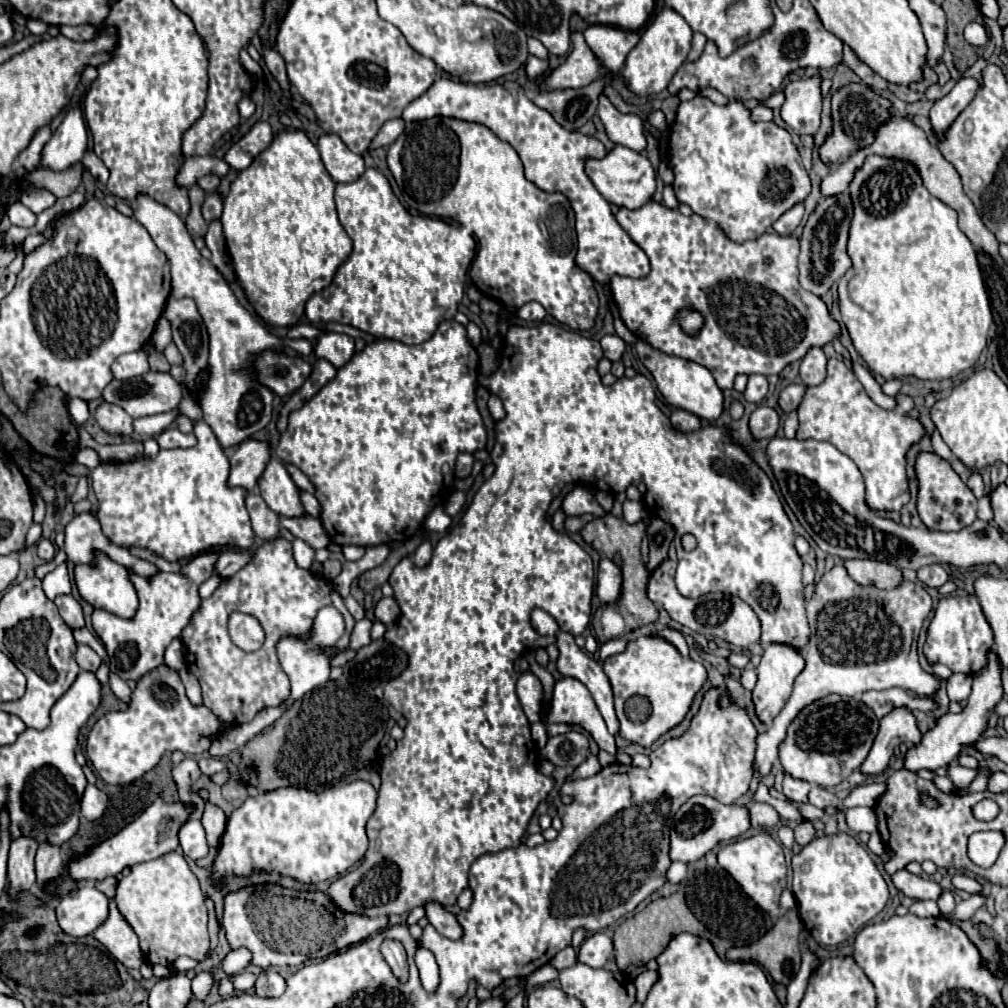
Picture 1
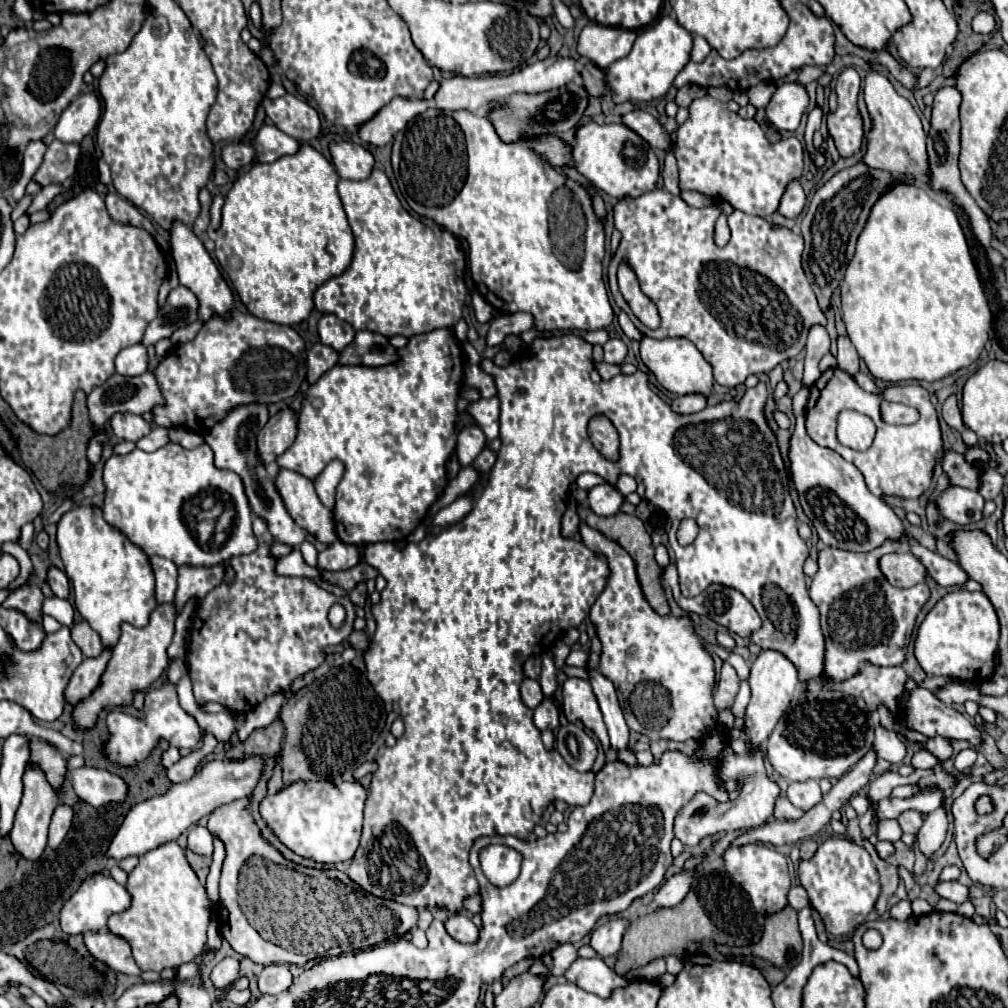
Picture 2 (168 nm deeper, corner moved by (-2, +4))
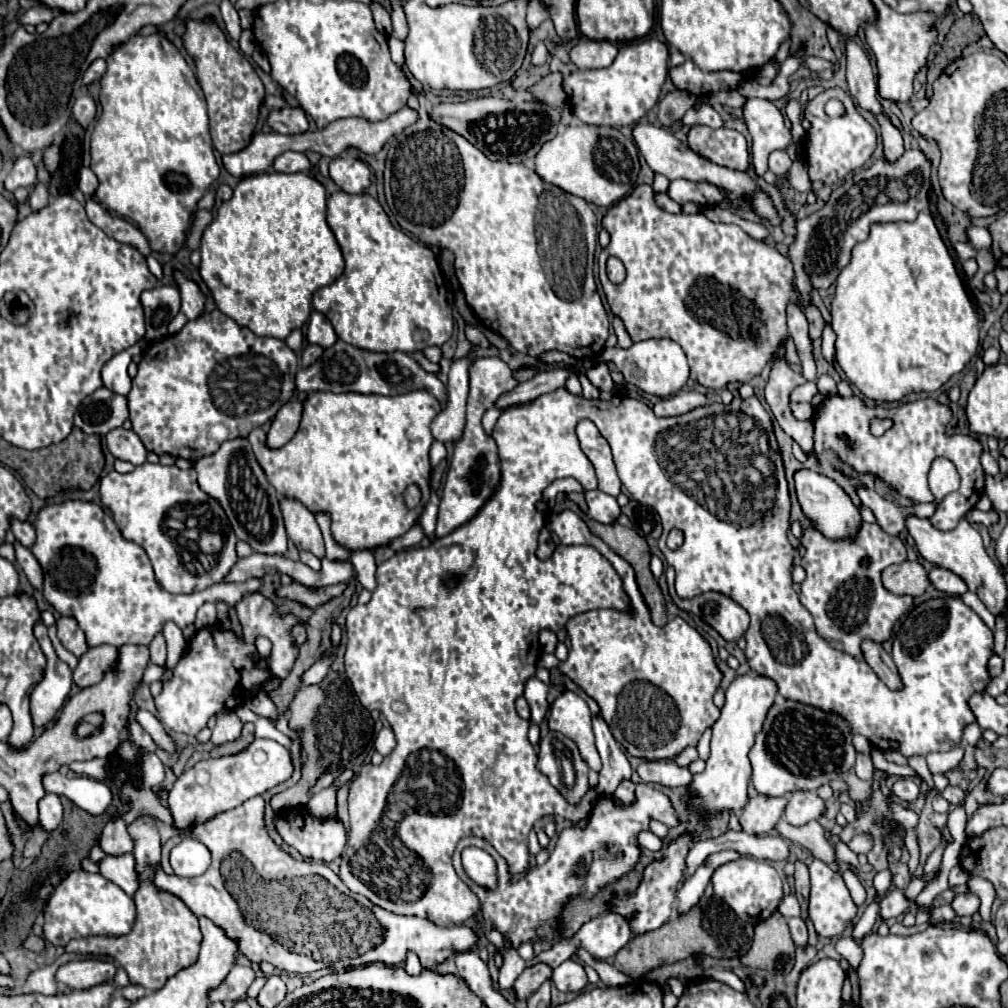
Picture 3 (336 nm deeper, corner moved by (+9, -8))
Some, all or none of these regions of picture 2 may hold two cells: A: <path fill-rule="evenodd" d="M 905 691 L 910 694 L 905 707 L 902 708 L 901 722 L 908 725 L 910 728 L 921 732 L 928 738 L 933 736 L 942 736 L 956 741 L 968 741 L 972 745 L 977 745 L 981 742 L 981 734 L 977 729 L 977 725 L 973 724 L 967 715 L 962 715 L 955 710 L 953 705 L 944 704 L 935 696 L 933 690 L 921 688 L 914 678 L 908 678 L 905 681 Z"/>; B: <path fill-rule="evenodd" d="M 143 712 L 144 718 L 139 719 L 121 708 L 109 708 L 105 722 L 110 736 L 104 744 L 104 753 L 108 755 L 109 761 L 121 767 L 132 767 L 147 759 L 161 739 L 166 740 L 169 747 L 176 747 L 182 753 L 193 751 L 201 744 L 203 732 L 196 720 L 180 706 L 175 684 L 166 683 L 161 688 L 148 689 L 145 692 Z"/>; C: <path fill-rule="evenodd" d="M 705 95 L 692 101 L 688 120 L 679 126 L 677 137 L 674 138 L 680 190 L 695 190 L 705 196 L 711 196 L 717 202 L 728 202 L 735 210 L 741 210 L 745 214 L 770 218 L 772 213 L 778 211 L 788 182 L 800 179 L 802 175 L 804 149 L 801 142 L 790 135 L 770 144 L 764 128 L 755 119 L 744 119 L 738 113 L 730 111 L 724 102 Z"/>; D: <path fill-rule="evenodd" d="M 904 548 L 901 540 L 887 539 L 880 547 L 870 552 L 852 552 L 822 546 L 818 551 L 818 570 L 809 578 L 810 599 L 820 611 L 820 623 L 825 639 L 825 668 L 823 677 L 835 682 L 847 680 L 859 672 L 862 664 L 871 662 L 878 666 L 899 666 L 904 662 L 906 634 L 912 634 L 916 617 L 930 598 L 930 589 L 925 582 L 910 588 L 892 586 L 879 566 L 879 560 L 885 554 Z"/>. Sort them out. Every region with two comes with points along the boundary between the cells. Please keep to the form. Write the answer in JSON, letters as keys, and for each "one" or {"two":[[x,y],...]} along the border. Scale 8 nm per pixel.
{"A":"one","B":"one","C":"one","D":"one"}

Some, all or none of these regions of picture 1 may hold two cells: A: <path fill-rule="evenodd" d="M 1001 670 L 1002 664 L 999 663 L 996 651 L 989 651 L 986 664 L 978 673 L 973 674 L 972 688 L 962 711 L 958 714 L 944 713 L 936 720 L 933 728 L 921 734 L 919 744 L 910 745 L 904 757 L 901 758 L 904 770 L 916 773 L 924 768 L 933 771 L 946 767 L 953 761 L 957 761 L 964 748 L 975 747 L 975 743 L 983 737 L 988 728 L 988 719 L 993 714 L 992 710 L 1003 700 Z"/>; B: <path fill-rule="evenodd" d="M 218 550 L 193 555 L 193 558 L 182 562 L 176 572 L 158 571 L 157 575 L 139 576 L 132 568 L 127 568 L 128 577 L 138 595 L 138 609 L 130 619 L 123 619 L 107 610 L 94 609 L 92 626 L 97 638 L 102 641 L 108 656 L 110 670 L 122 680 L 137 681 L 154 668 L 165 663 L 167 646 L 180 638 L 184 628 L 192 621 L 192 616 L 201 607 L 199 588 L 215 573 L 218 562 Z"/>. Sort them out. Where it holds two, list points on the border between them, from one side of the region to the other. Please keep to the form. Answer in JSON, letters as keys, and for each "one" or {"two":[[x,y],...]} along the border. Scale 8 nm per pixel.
{"A":"one","B":"one"}

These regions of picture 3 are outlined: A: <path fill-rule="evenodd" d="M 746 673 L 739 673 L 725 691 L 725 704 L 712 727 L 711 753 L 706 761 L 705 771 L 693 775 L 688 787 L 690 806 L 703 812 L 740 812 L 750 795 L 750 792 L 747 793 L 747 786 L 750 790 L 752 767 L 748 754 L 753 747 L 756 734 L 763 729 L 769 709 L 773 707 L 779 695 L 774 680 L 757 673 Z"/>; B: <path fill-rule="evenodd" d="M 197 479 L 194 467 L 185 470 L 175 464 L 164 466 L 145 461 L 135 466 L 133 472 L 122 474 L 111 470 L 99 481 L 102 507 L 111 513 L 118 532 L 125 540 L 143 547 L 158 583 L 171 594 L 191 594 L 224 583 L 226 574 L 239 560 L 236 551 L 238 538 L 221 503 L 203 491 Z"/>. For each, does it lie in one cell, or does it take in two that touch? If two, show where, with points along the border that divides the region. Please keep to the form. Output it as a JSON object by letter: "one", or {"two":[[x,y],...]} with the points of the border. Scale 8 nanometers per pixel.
{"A":"one","B":"one"}

